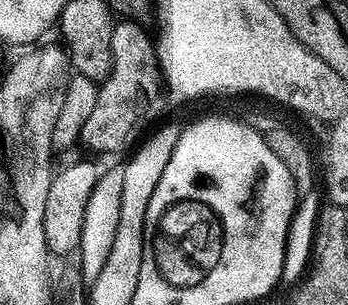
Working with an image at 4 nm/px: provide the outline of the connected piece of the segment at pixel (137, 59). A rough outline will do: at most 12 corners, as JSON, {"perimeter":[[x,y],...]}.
{"perimeter":[[114,23],[110,76],[81,145],[129,151],[162,110],[145,25]]}

